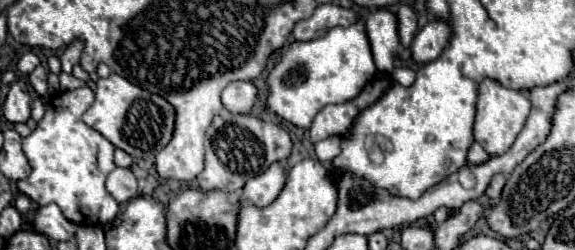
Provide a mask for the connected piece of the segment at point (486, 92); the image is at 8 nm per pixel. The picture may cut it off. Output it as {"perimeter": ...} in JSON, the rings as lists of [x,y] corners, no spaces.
{"perimeter":[[[484,78],[478,90],[478,110],[474,122],[474,140],[492,156],[504,154],[520,134],[530,112],[530,100],[524,92],[502,86],[492,78]]]}

